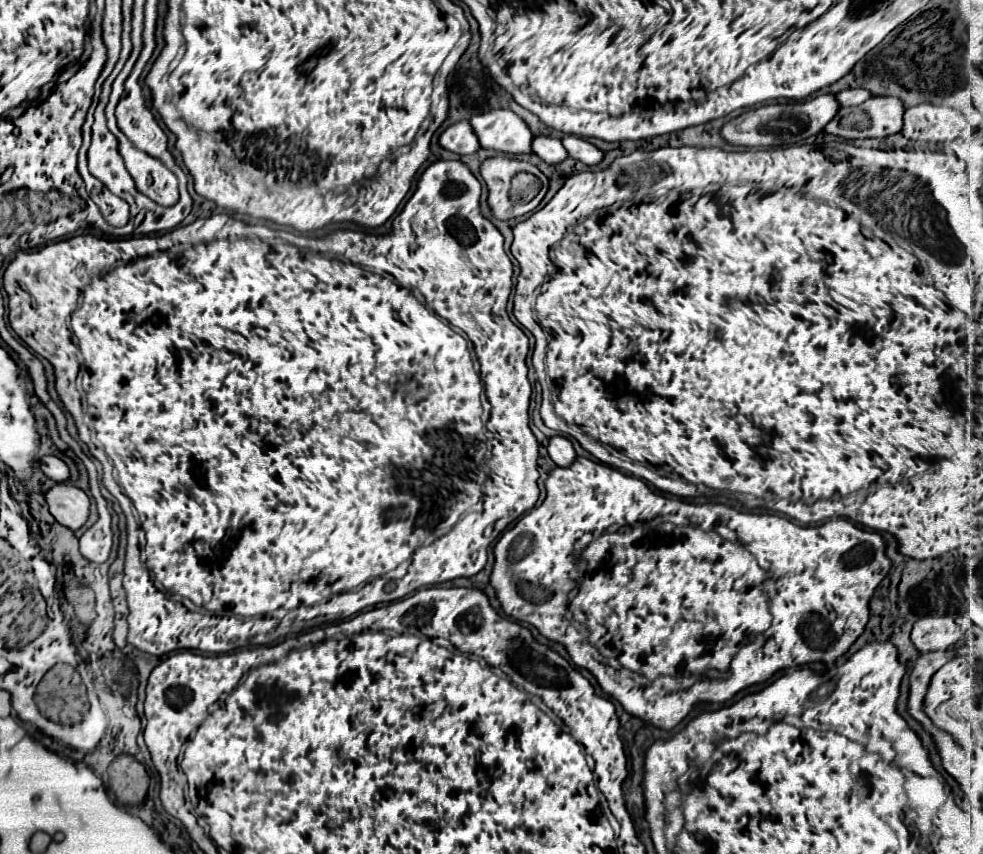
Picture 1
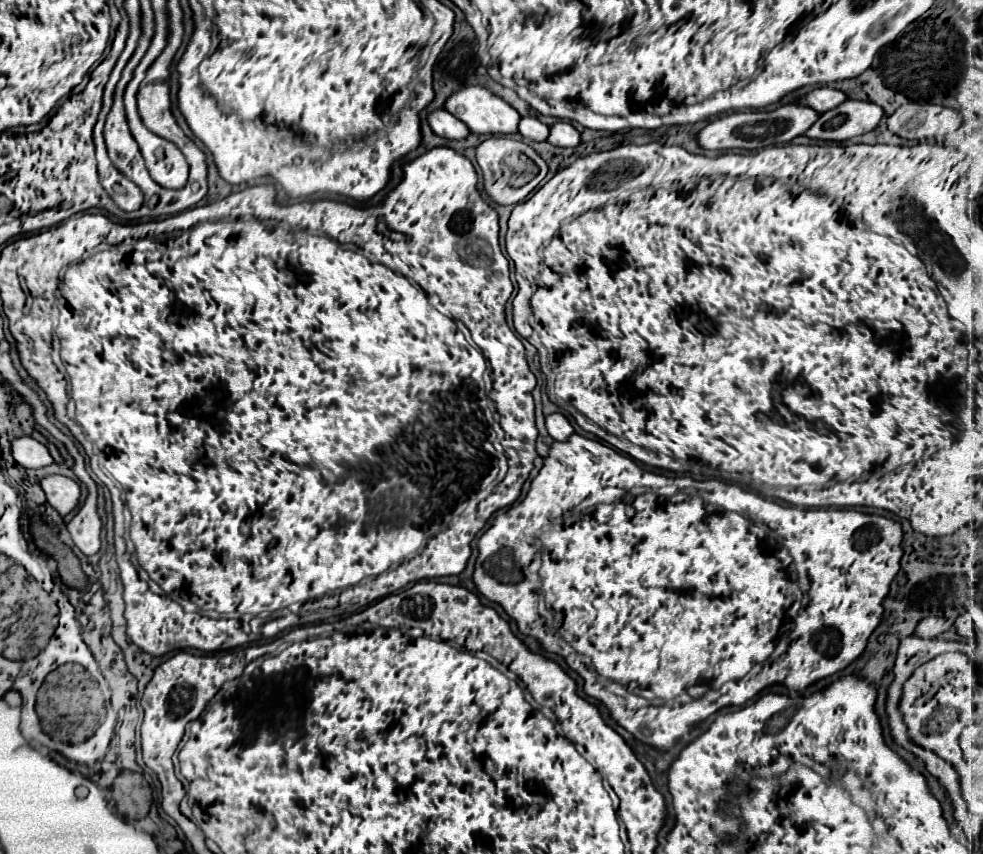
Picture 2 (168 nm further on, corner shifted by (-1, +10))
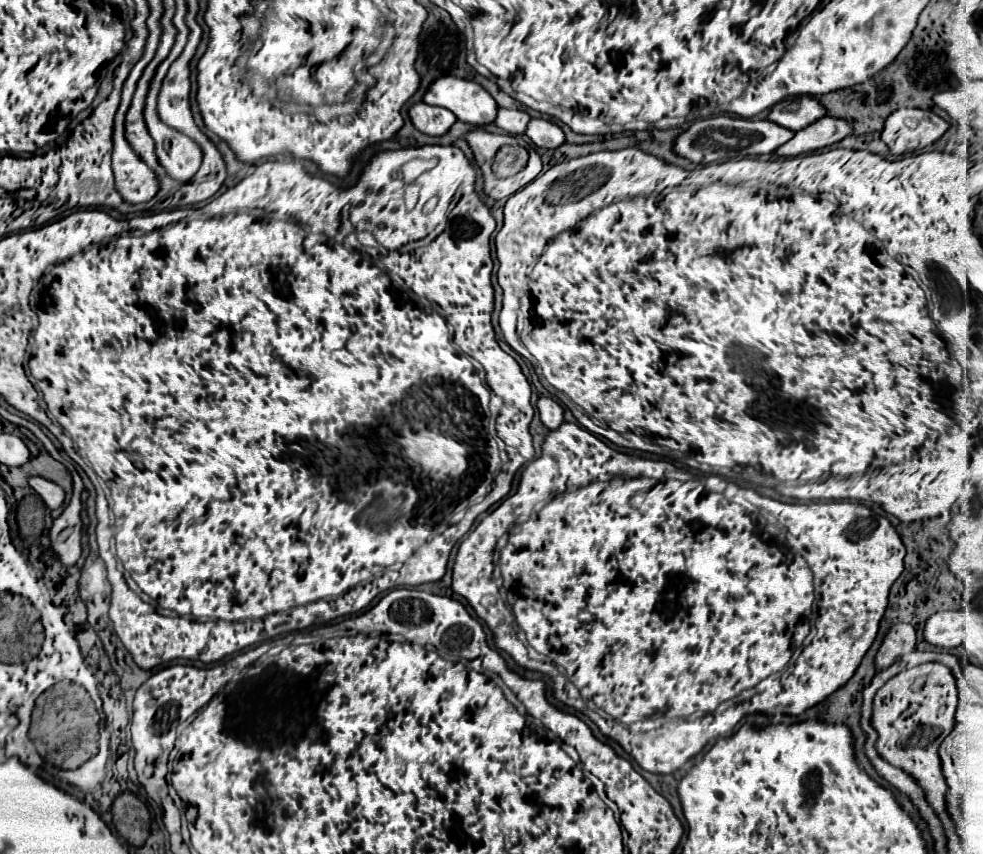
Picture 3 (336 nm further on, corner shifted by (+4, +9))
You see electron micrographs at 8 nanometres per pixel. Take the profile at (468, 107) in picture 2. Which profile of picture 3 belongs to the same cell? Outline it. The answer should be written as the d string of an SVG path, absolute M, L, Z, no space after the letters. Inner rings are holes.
M451 75L439 77L435 83L431 83L423 101L449 109L459 121L473 127L495 123L499 109L499 105L481 85Z

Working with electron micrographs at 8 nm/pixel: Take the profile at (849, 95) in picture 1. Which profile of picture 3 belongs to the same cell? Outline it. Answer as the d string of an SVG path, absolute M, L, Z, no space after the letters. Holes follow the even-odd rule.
M801 95L801 97L795 97L791 101L785 99L785 101L777 103L769 113L769 121L779 123L787 129L799 131L799 129L815 123L823 115L827 115L827 109L819 99L809 97L809 95Z

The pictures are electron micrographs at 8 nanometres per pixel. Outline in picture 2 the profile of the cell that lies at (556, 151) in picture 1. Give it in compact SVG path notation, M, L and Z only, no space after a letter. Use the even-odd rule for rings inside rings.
M526 116L518 122L518 132L524 136L524 138L530 138L534 142L544 142L546 136L548 136L548 126L542 124L538 118L532 118L532 116Z

